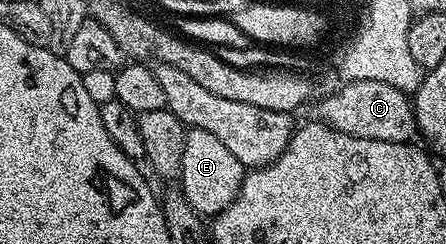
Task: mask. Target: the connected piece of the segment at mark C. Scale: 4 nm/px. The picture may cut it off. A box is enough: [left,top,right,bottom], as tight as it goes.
[315,81,417,143]

